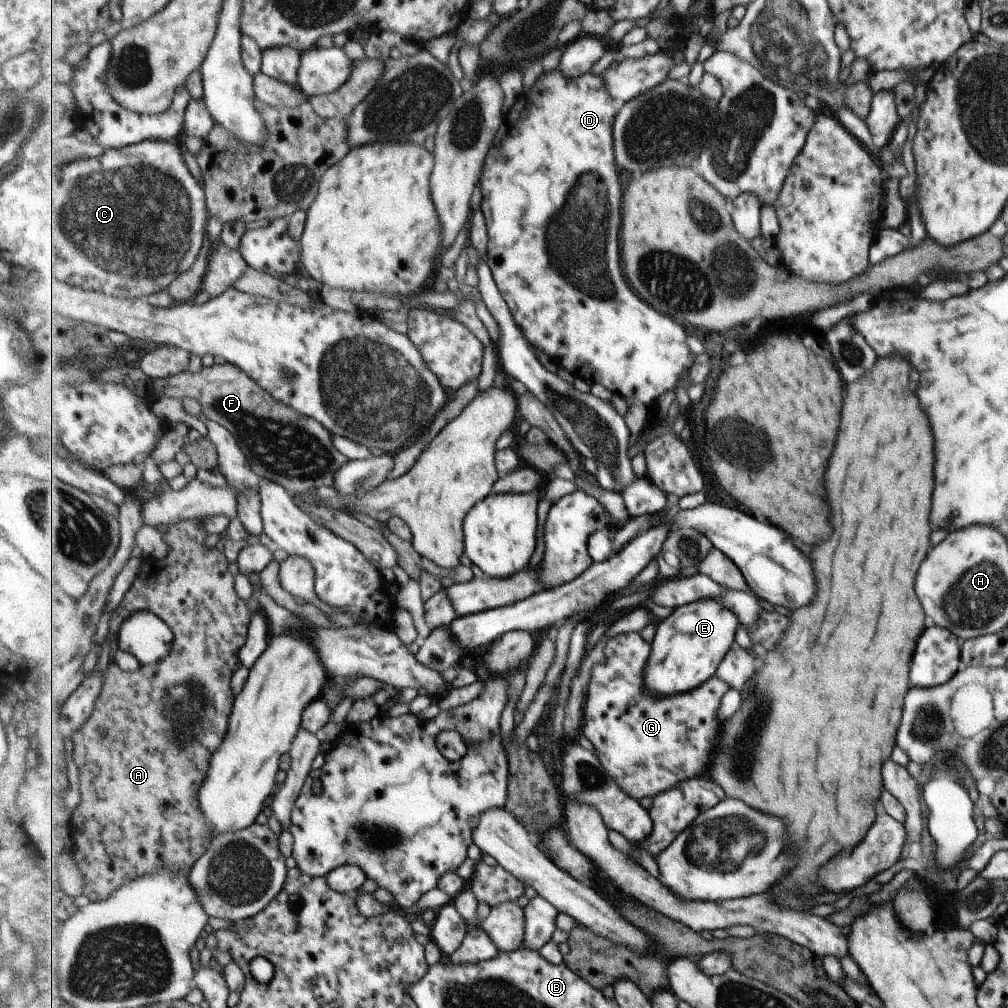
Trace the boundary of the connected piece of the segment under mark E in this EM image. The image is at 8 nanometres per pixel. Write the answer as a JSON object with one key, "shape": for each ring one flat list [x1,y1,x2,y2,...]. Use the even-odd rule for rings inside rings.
{"shape":[[702,599,677,607,666,619,657,622,647,681,644,682,648,692,657,699,675,697,699,689,714,678,721,662,731,651,740,624,736,612,725,607,720,599]]}

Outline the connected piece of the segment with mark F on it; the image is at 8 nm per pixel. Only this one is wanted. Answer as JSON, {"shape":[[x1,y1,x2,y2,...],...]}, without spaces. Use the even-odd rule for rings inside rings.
{"shape":[[233,363,214,364,205,367,205,370,197,374,191,374,187,370,169,378,157,379,153,381,153,387,160,397,169,396,169,398,179,400,188,397,198,401,206,418,219,422,221,426,232,432,233,436,236,436,237,444,247,456,251,468,259,476,279,482,292,496,305,494,311,490,332,490,336,485,336,475,350,462,350,459,335,447,334,436,323,424,319,424,313,418,300,415,291,405,273,398,273,395,257,383,256,379,252,379,249,374]]}

